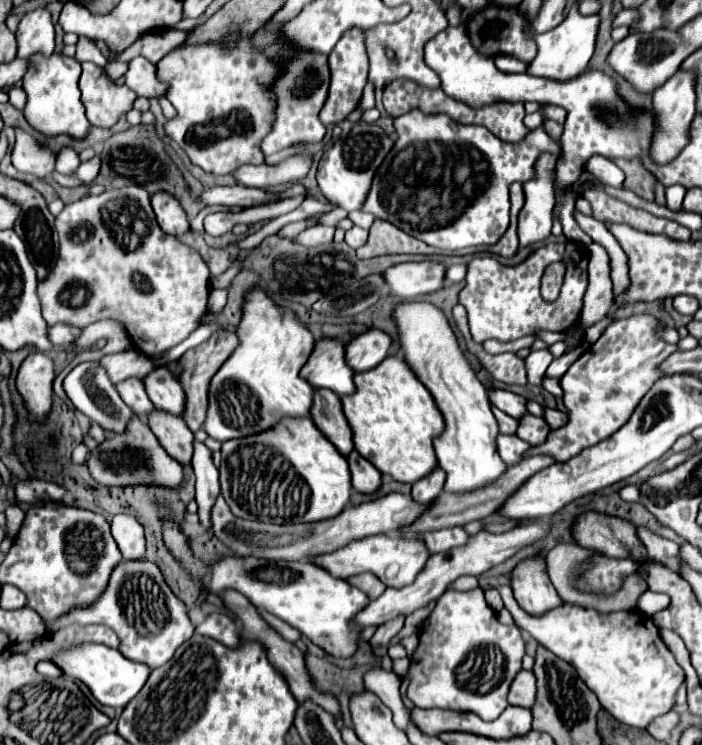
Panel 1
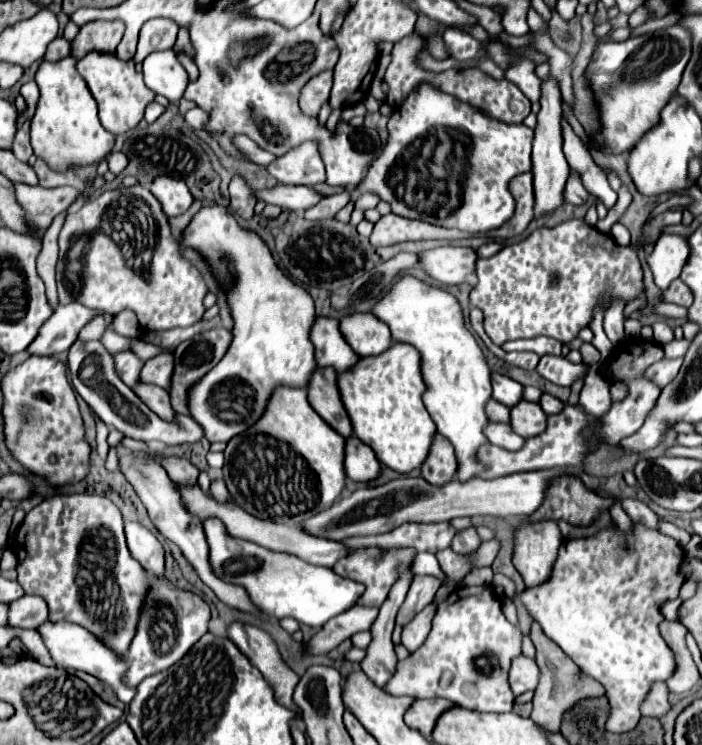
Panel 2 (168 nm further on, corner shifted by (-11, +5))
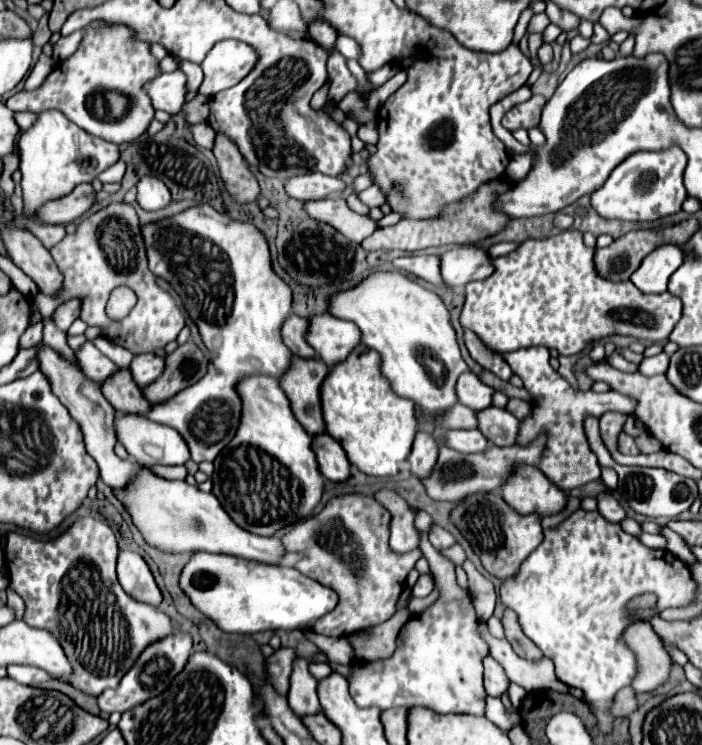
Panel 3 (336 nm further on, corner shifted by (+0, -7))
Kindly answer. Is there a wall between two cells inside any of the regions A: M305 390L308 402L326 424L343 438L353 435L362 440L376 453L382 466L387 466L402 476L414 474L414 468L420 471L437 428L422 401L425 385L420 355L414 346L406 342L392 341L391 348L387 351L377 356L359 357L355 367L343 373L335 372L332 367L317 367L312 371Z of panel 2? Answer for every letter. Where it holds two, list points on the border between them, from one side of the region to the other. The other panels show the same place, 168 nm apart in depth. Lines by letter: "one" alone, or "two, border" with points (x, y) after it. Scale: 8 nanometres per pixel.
A: two, border (339, 373), (336, 385), (345, 412), (349, 417), (353, 434)

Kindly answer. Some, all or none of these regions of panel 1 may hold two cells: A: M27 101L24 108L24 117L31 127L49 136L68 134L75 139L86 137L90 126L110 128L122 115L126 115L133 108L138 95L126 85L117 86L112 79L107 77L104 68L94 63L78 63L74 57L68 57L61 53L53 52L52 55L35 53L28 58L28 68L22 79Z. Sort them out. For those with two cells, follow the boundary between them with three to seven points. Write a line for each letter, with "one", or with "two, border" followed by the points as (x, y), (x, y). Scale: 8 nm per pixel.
A: two, border (82, 64), (77, 86), (84, 113), (90, 125)

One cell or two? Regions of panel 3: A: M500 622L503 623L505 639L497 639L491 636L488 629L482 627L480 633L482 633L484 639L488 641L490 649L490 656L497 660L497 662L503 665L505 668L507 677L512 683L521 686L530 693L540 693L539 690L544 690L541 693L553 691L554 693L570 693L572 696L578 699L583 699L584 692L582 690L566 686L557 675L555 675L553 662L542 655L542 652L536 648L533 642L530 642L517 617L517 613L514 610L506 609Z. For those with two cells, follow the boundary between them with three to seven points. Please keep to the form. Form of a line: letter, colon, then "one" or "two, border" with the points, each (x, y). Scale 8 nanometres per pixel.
A: two, border (506, 638), (512, 649), (521, 657), (530, 660), (543, 657)

